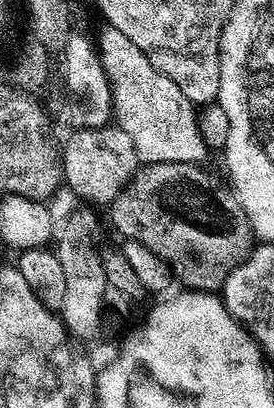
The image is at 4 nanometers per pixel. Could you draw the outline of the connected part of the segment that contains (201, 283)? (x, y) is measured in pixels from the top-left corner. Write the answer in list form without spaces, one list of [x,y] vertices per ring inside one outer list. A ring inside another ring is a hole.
[[[194,161],[140,164],[111,202],[109,212],[111,225],[120,233],[120,238],[149,247],[149,251],[156,253],[171,268],[174,280],[183,284],[180,286],[191,291],[219,291],[228,275],[251,254],[253,226],[247,222],[236,194],[203,167]]]

